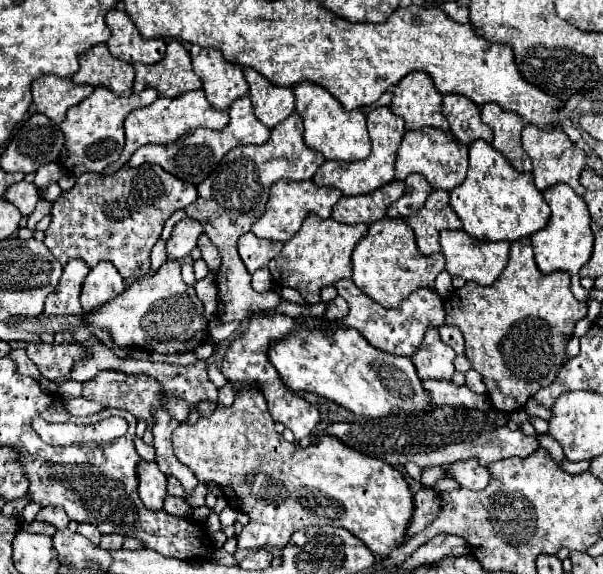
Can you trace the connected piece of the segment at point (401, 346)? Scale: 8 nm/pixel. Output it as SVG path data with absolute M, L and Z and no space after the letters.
M345 280L345 288L339 288L339 292L345 294L345 300L347 300L351 312L345 318L335 320L331 324L355 328L371 346L381 348L381 350L395 354L395 356L409 358L413 352L417 352L417 346L421 344L423 334L429 326L437 328L437 326L445 324L443 300L433 290L417 290L405 302L401 302L397 308L383 308L373 298L369 298L365 292L361 292L353 280Z

